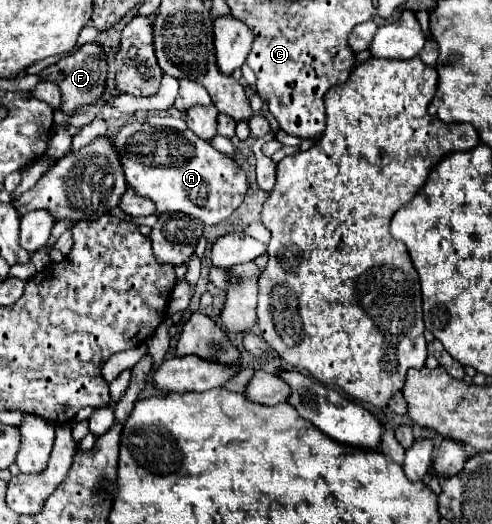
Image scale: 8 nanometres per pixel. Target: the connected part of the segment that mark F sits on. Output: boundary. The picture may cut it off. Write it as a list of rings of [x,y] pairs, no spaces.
[[[84,44],[76,54],[62,58],[60,62],[56,62],[54,66],[48,66],[46,70],[40,72],[42,80],[48,80],[52,84],[56,84],[62,92],[62,112],[72,116],[78,112],[80,106],[96,102],[100,98],[100,94],[104,92],[104,82],[106,82],[106,56],[100,50],[98,44]]]

